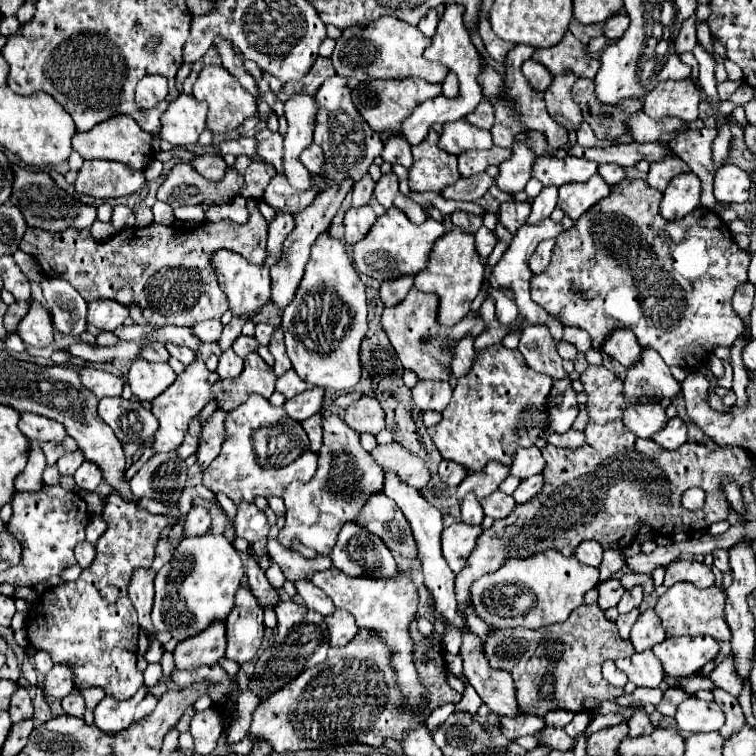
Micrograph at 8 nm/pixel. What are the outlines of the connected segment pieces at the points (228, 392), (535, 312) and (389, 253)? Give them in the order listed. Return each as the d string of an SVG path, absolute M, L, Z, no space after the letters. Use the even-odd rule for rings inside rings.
M249 353L239 377L223 379L213 385L215 401L219 403L219 409L233 411L243 405L251 393L269 399L275 392L276 381L273 369L259 357L259 353Z
M543 219L543 221L539 221L537 225L523 225L523 227L519 227L519 231L515 233L515 237L513 237L509 249L507 249L505 255L497 261L497 265L492 268L489 279L490 284L495 287L495 289L511 289L511 291L513 291L515 303L517 303L519 315L521 315L521 327L519 327L519 329L523 329L523 327L527 327L527 325L545 325L545 327L549 327L549 331L551 331L555 343L559 343L561 337L563 337L563 325L557 323L555 317L551 317L547 311L543 311L537 303L531 301L531 297L529 297L529 279L531 279L533 273L529 271L529 257L533 255L533 251L535 251L535 247L537 247L539 241L549 239L549 237L557 237L561 231L563 231L561 223L553 223L551 219Z
M393 207L383 217L379 217L377 223L367 233L367 237L355 245L353 249L355 267L359 273L365 273L367 277L373 277L377 281L393 281L403 275L417 275L427 267L433 243L443 233L445 233L443 223L437 223L435 219L429 217L425 223L413 225L407 219L407 215L403 215Z

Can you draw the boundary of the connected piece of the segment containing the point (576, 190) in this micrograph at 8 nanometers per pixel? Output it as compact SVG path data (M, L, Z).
M593 175L587 183L569 183L559 187L559 199L557 207L571 217L573 221L579 219L589 207L593 207L597 201L601 201L605 195L609 195L611 187L601 179L601 175Z

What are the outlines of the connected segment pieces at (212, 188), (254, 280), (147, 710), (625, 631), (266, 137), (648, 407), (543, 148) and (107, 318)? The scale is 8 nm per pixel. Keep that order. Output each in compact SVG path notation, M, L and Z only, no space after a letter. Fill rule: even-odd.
M189 163L175 165L157 191L157 199L171 205L201 205L215 203L225 205L243 187L243 177L235 169L227 169L223 181L209 183Z
M219 251L213 257L213 265L217 269L217 279L221 283L221 289L229 299L229 309L233 311L233 317L249 319L269 301L271 275L269 275L269 269L265 265L253 265L233 251Z
M147 695L139 705L137 705L137 711L135 711L135 721L141 721L141 719L145 719L147 715L151 715L153 713L153 707L157 705L157 697L155 695Z
M633 609L633 611L629 611L629 613L617 617L615 623L617 623L617 627L619 627L619 635L621 635L623 639L629 639L631 627L633 627L633 623L637 621L637 617L639 617L639 609Z
M267 127L255 133L257 141L257 157L275 165L276 172L283 173L283 137L279 133L269 131Z
M631 403L625 409L623 423L635 435L643 439L651 439L653 433L657 433L667 425L667 417L665 417L665 409L659 403L645 403L643 407L641 403Z
M529 131L529 147L535 151L535 155L553 155L557 149L549 147L547 139L543 133L537 133L537 131Z
M99 299L99 301L89 303L87 321L103 331L113 331L115 327L123 325L123 321L127 317L129 317L129 309L125 309L123 305L119 305L115 301Z

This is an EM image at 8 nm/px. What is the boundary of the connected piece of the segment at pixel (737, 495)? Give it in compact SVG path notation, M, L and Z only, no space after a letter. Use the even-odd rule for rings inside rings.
M725 483L723 489L725 489L725 495L727 495L731 507L741 515L741 521L745 521L745 519L743 519L743 501L741 501L741 491L739 491L739 487L737 487L735 483Z

